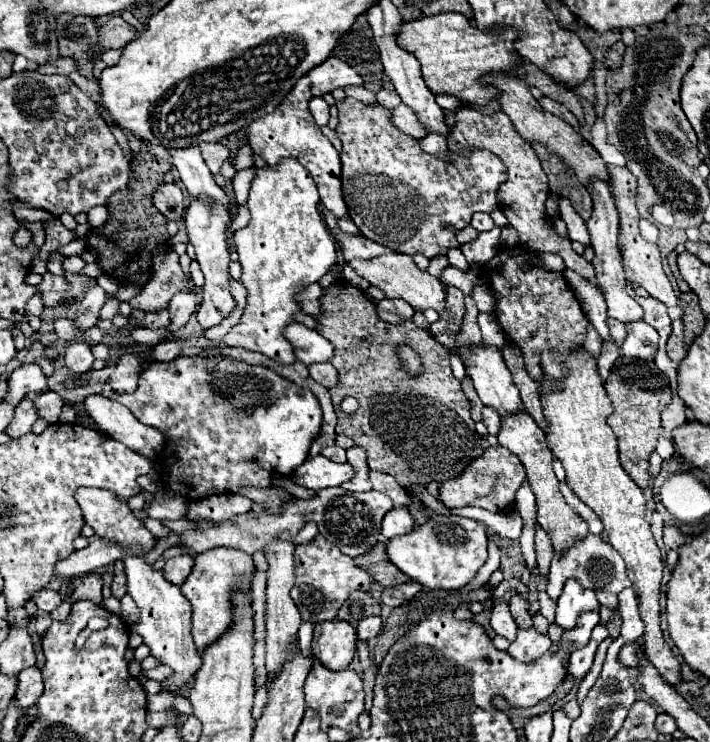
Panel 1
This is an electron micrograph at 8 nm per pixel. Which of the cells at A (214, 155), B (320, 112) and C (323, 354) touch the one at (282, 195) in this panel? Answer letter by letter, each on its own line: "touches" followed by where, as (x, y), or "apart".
A: apart
B: apart
C: touches (288, 340)

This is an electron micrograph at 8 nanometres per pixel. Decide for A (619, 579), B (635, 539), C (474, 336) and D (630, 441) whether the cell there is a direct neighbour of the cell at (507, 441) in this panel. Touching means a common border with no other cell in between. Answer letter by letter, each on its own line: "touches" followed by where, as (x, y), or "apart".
A: touches (572, 543)
B: touches (549, 447)
C: apart
D: apart

